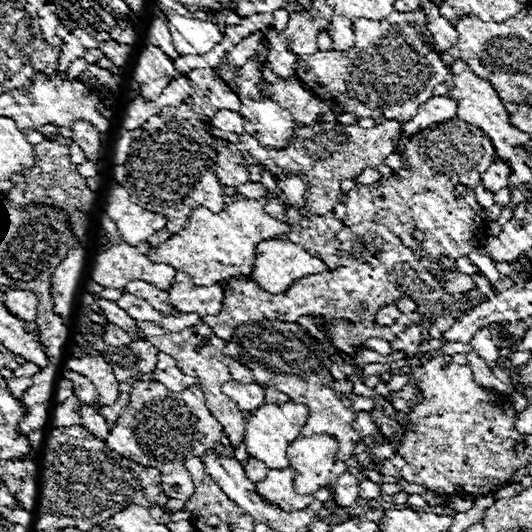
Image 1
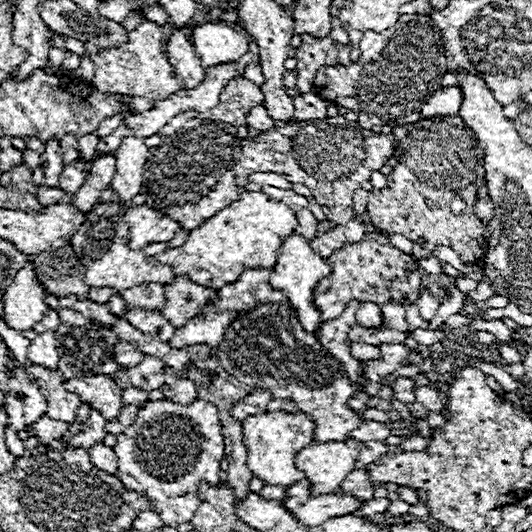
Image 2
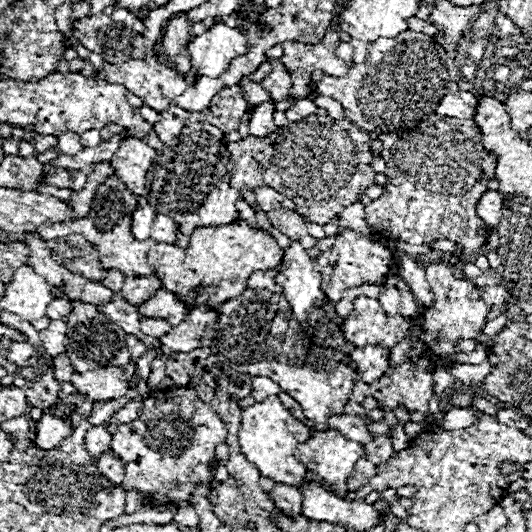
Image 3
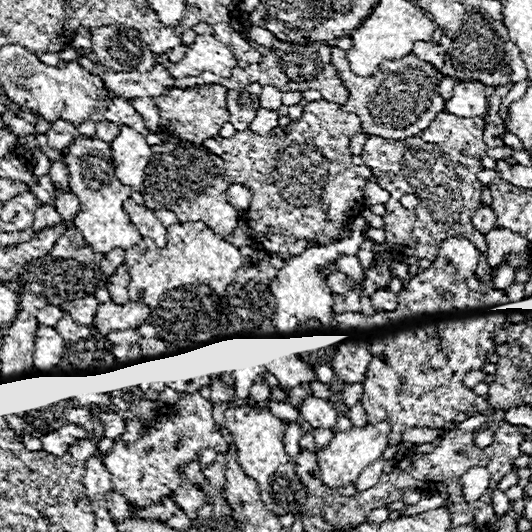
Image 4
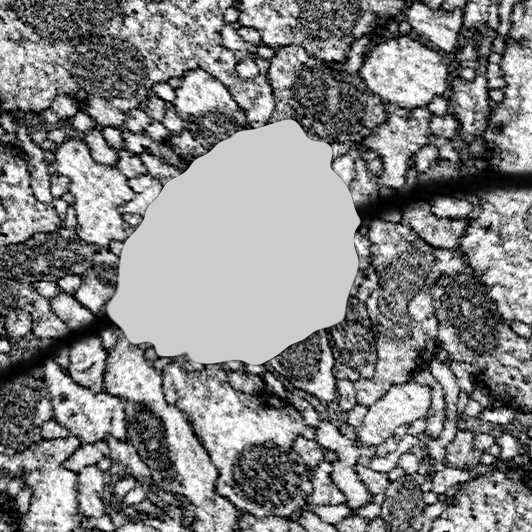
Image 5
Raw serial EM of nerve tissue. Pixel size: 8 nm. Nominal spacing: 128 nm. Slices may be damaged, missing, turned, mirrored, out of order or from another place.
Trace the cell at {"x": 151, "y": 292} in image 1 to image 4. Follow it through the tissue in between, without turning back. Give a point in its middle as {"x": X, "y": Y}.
{"x": 119, "y": 284}

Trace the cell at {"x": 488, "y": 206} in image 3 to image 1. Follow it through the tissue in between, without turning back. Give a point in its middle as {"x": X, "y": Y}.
{"x": 496, "y": 178}

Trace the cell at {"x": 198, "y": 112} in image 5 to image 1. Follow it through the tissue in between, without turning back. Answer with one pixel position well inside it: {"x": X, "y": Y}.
{"x": 191, "y": 37}

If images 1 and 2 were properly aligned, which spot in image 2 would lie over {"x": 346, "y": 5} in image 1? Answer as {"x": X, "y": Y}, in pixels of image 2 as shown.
{"x": 355, "y": 11}

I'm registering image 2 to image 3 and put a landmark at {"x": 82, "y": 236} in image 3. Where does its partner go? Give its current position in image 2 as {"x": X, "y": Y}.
{"x": 69, "y": 250}

